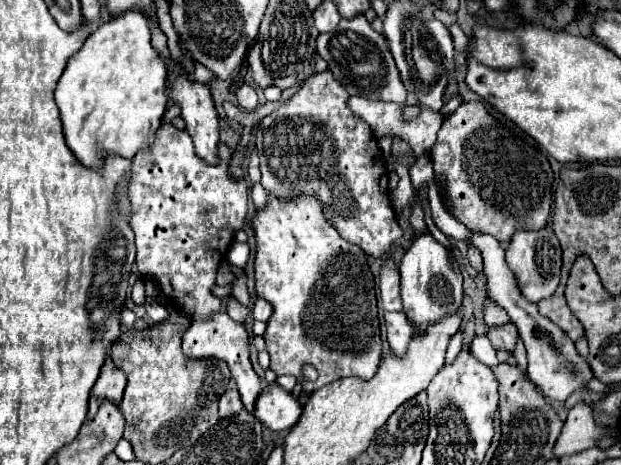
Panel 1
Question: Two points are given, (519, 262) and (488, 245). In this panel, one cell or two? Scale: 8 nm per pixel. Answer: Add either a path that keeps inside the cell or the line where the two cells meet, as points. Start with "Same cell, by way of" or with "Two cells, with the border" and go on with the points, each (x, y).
Two cells, with the border (504, 246), (506, 262), (511, 271), (514, 271), (518, 279), (518, 286), (523, 292), (525, 299), (537, 305)

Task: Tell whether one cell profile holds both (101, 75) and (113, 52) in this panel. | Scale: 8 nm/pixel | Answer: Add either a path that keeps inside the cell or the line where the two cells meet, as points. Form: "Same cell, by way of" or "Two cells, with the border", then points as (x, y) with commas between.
Same cell, by way of (96, 68)

